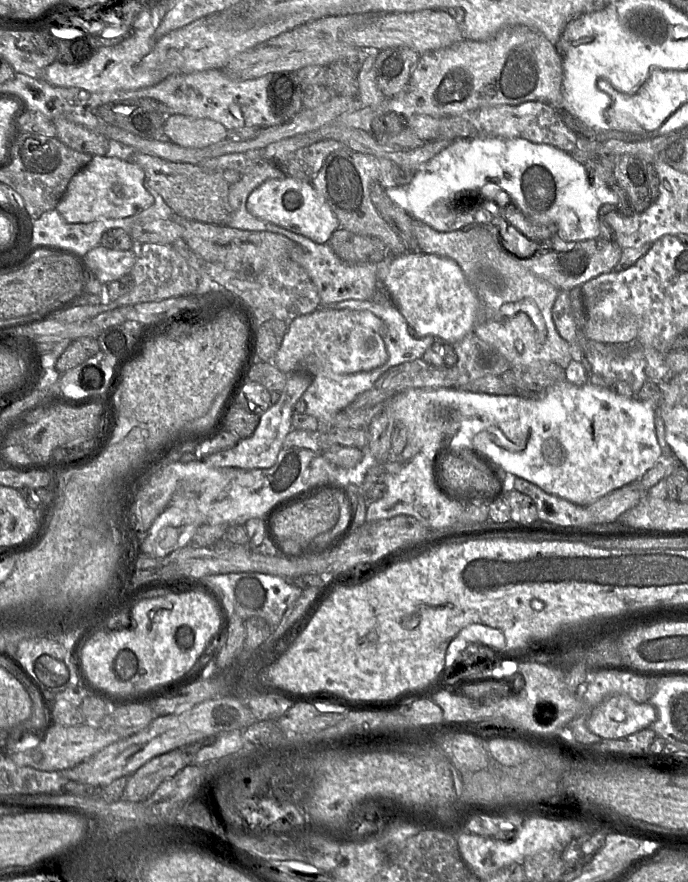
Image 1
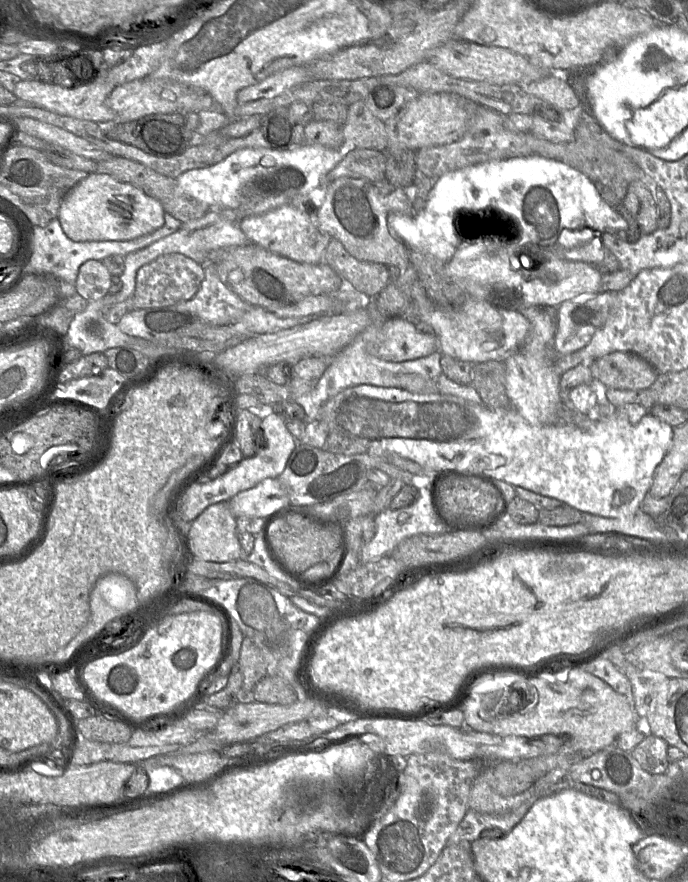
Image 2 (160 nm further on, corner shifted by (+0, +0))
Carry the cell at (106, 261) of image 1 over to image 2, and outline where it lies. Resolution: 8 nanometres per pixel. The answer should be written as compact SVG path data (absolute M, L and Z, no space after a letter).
M88 260L81 265L75 286L71 286L65 282L62 283L69 290L69 295L78 293L87 301L97 301L108 293L112 278L113 276L110 274L102 261Z

